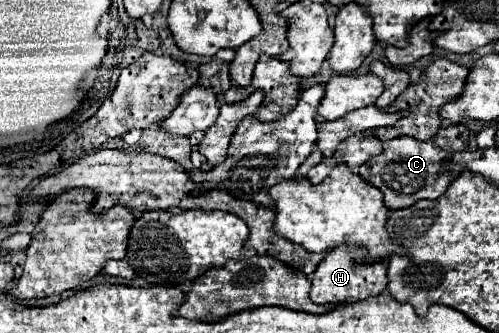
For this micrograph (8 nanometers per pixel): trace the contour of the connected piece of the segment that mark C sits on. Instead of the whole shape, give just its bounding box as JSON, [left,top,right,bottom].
[357,124,477,210]

